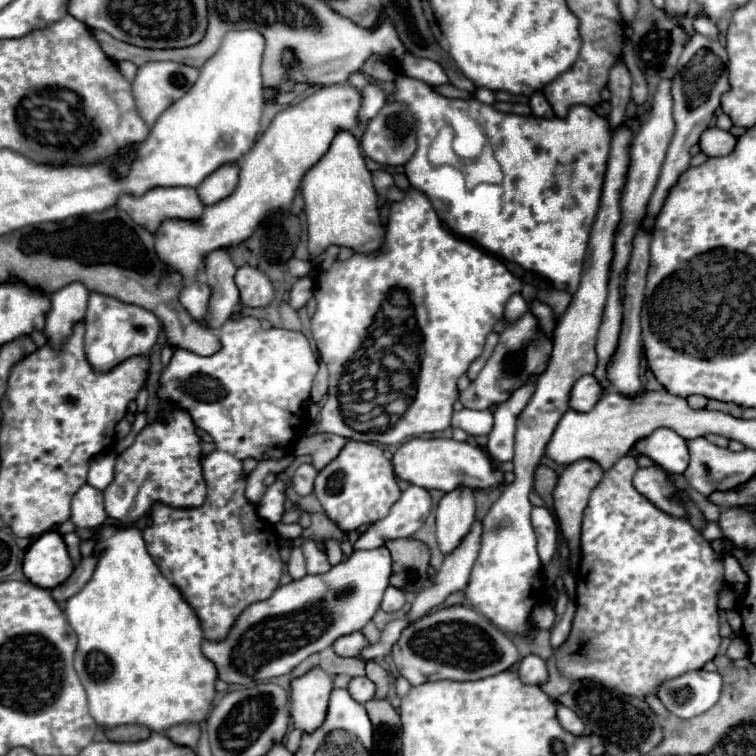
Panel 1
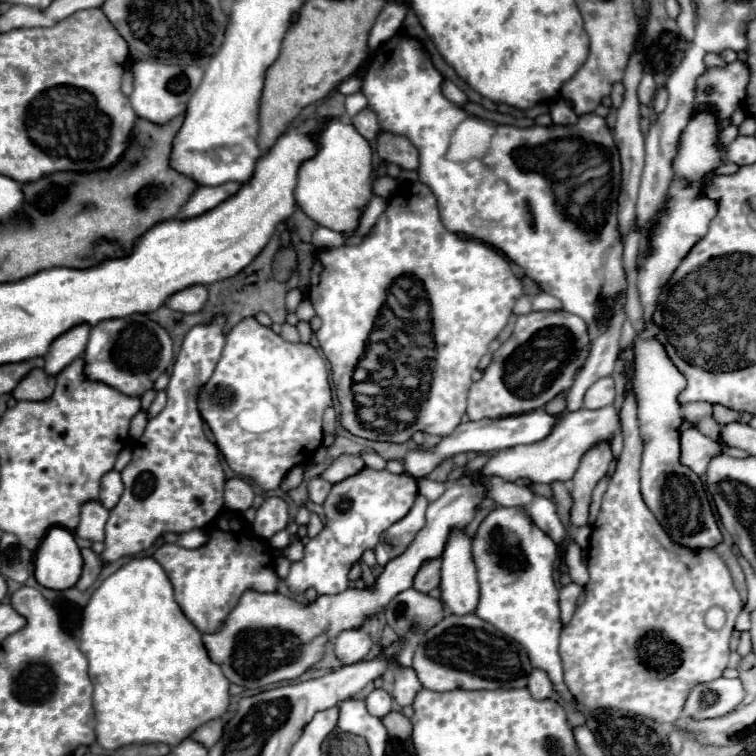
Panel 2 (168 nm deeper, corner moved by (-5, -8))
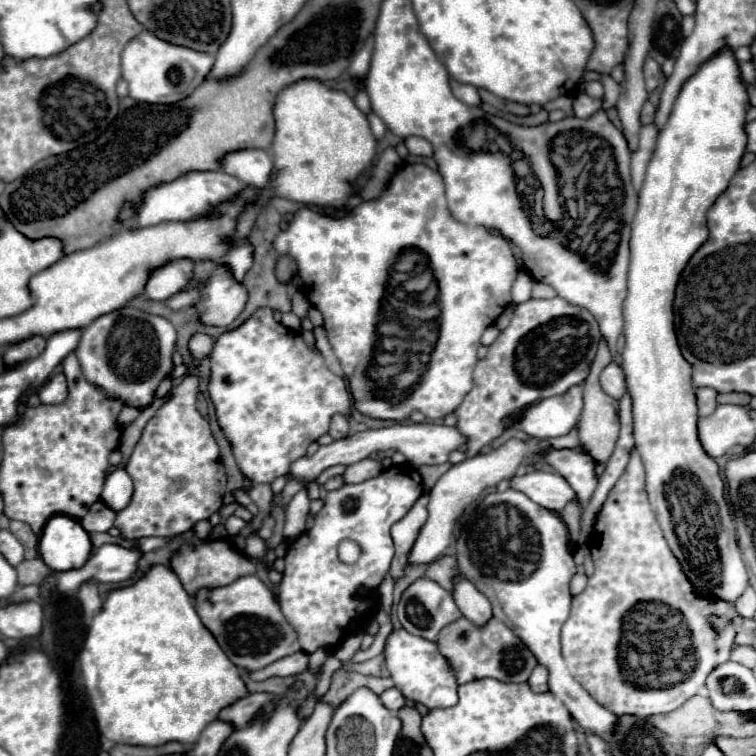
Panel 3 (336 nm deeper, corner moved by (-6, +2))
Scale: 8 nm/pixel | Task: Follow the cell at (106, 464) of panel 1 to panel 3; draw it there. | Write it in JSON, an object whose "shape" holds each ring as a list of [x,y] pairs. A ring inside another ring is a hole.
{"shape":[[[115,470],[113,474],[107,476],[103,492],[101,492],[101,500],[111,510],[119,512],[127,508],[127,504],[131,502],[131,496],[133,496],[133,482],[125,470]]]}

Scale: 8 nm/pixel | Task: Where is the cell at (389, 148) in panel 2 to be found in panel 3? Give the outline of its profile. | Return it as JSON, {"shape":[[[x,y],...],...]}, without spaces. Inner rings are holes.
{"shape":[[[409,136],[405,140],[407,148],[409,148],[409,154],[413,156],[431,156],[433,154],[433,146],[431,142],[427,142],[425,138],[419,138],[419,136]]]}

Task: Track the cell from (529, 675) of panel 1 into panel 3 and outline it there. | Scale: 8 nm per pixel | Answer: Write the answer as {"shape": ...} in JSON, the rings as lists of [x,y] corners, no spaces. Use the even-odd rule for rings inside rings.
{"shape":[[[541,664],[533,670],[533,674],[529,676],[529,686],[533,692],[547,692],[547,668],[543,668]]]}

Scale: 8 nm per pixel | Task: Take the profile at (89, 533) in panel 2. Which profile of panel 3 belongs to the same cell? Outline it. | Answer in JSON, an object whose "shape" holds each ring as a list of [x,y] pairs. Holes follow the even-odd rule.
{"shape":[[[95,502],[87,516],[81,518],[81,526],[87,532],[107,532],[113,526],[115,520],[115,512],[111,508],[107,508],[103,502]]]}

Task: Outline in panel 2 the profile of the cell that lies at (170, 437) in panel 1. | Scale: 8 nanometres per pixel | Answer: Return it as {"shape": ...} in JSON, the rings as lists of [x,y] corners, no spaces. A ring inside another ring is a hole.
{"shape":[[[216,314],[212,318],[212,322],[194,326],[182,342],[182,348],[174,362],[170,384],[166,388],[168,402],[166,402],[164,410],[148,422],[144,434],[140,436],[140,440],[132,452],[130,464],[120,472],[122,482],[124,482],[124,492],[122,492],[122,498],[118,500],[118,504],[114,506],[114,510],[110,510],[110,518],[106,522],[104,552],[100,554],[100,562],[104,566],[116,562],[118,558],[122,558],[126,554],[138,554],[140,550],[150,548],[162,532],[182,534],[182,532],[190,532],[196,528],[206,528],[208,524],[212,524],[216,520],[216,516],[224,508],[226,478],[224,478],[224,472],[222,472],[222,466],[218,460],[218,448],[206,438],[204,422],[200,418],[198,404],[196,404],[198,388],[212,376],[214,366],[220,360],[224,340],[226,340],[224,330],[222,330],[224,324],[226,324],[226,314]]]}

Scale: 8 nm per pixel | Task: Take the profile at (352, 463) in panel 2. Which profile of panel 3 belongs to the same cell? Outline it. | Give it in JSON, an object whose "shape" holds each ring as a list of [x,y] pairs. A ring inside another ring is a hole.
{"shape":[[[365,458],[365,460],[361,460],[361,462],[351,464],[351,466],[347,468],[347,472],[343,474],[343,478],[345,478],[347,484],[359,484],[359,482],[363,482],[363,480],[369,480],[369,478],[379,476],[381,472],[383,472],[383,466],[381,466],[379,460],[375,460],[375,458]]]}

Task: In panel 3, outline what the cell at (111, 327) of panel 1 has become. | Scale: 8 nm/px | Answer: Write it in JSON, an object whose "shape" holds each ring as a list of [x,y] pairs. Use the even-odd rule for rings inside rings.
{"shape":[[[121,308],[83,328],[75,354],[91,384],[103,388],[111,398],[121,398],[127,406],[145,408],[153,402],[161,380],[171,372],[175,342],[177,332],[167,318],[151,316],[135,308]]]}

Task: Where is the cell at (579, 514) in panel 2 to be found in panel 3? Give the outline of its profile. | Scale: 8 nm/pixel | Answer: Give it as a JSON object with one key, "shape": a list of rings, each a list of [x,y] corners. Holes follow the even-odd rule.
{"shape":[[[601,340],[599,344],[599,352],[591,364],[591,372],[587,376],[587,380],[583,382],[583,400],[585,400],[585,408],[583,408],[583,416],[581,416],[581,422],[579,422],[579,440],[581,440],[581,446],[595,458],[597,462],[597,474],[603,472],[605,468],[605,462],[609,460],[613,448],[615,448],[615,442],[617,442],[617,436],[619,436],[619,402],[611,396],[607,396],[601,386],[599,386],[599,374],[601,370],[613,360],[609,348],[607,348],[607,342]]]}

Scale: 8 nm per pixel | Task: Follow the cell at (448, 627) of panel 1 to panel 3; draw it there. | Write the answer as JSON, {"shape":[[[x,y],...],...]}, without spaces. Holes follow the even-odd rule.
{"shape":[[[461,618],[441,630],[437,646],[453,666],[459,684],[487,676],[501,682],[527,682],[529,674],[537,666],[533,652],[497,618],[491,618],[483,628],[477,628],[467,618]]]}

